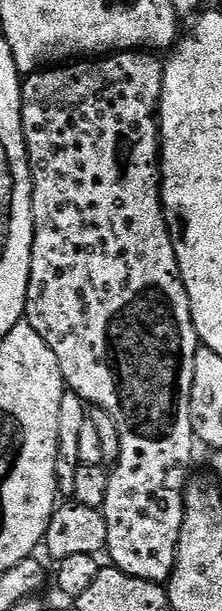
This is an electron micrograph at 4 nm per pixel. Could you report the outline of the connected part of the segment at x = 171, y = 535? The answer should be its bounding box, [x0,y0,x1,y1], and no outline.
[20,50,198,584]

